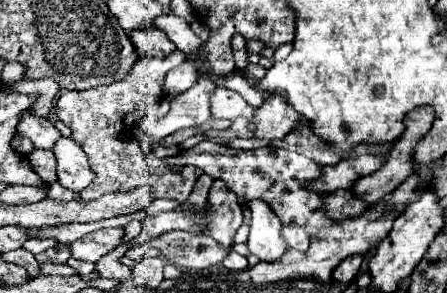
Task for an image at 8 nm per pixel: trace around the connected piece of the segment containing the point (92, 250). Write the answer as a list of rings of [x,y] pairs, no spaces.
[[[120,227],[118,229],[100,229],[94,233],[88,233],[70,245],[70,255],[74,259],[80,259],[80,261],[96,263],[108,251],[112,251],[120,245],[122,235],[124,235],[124,229],[120,229]]]

